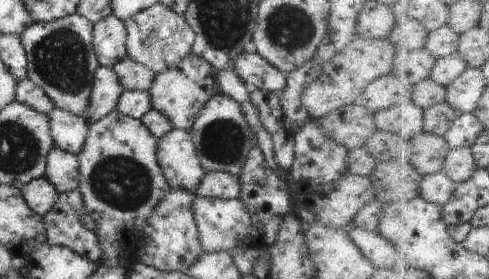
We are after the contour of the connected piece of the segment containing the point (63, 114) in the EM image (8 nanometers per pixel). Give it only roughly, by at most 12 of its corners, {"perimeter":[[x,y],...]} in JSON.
{"perimeter":[[61,108],[47,115],[54,147],[77,155],[85,117]]}

